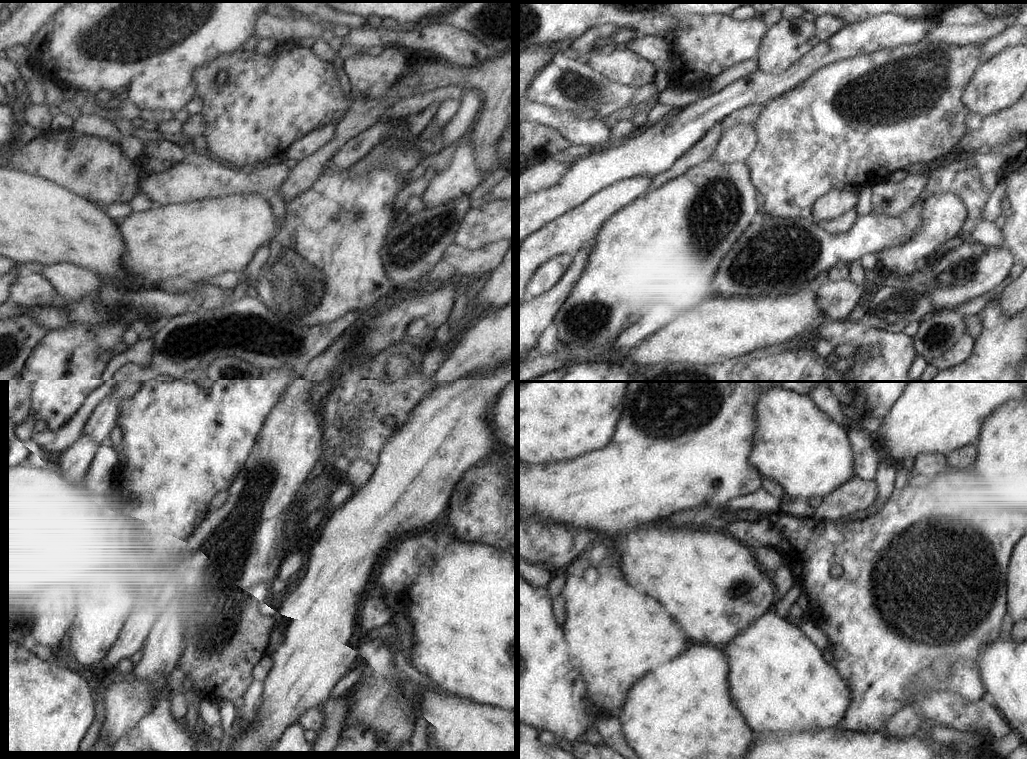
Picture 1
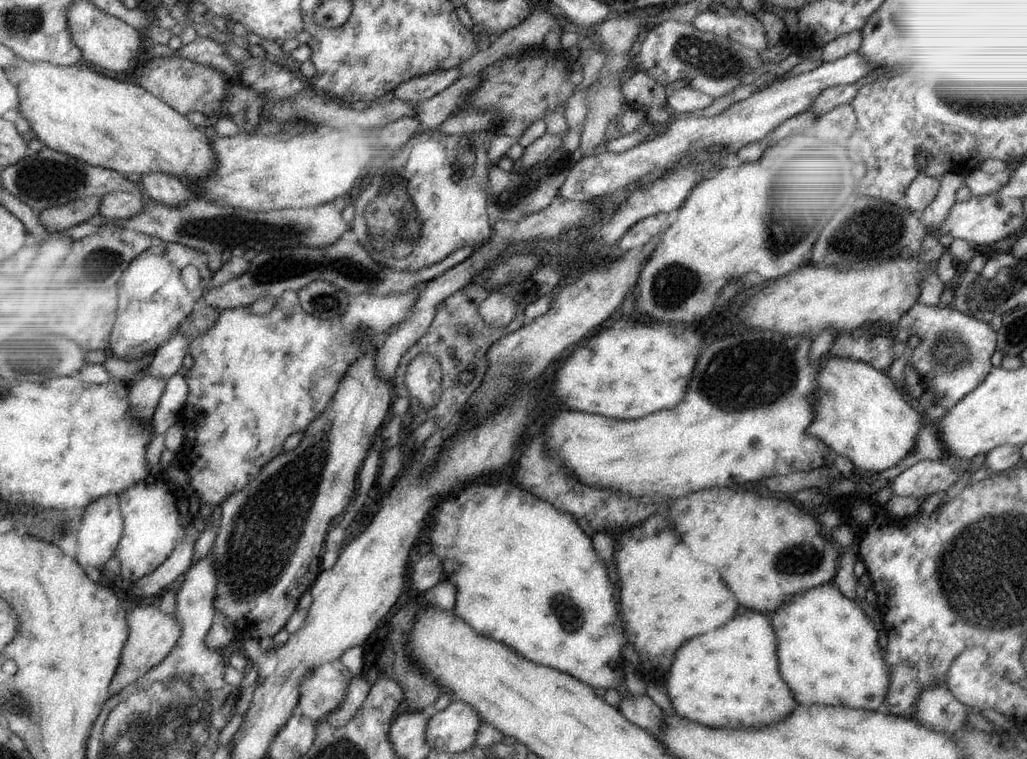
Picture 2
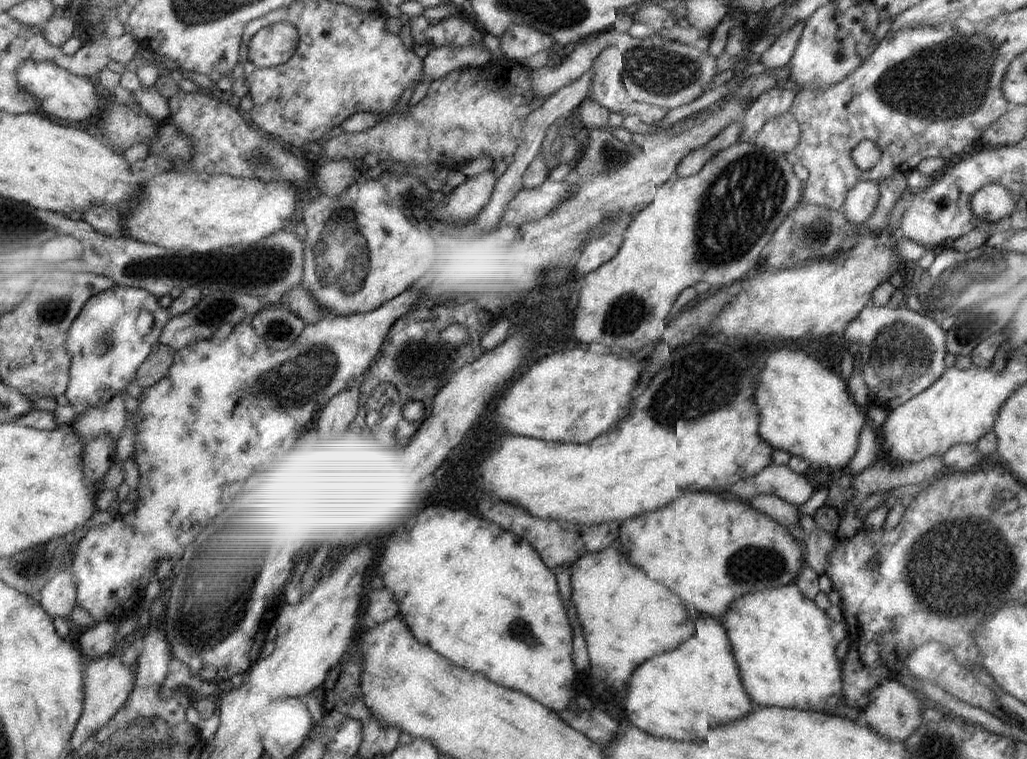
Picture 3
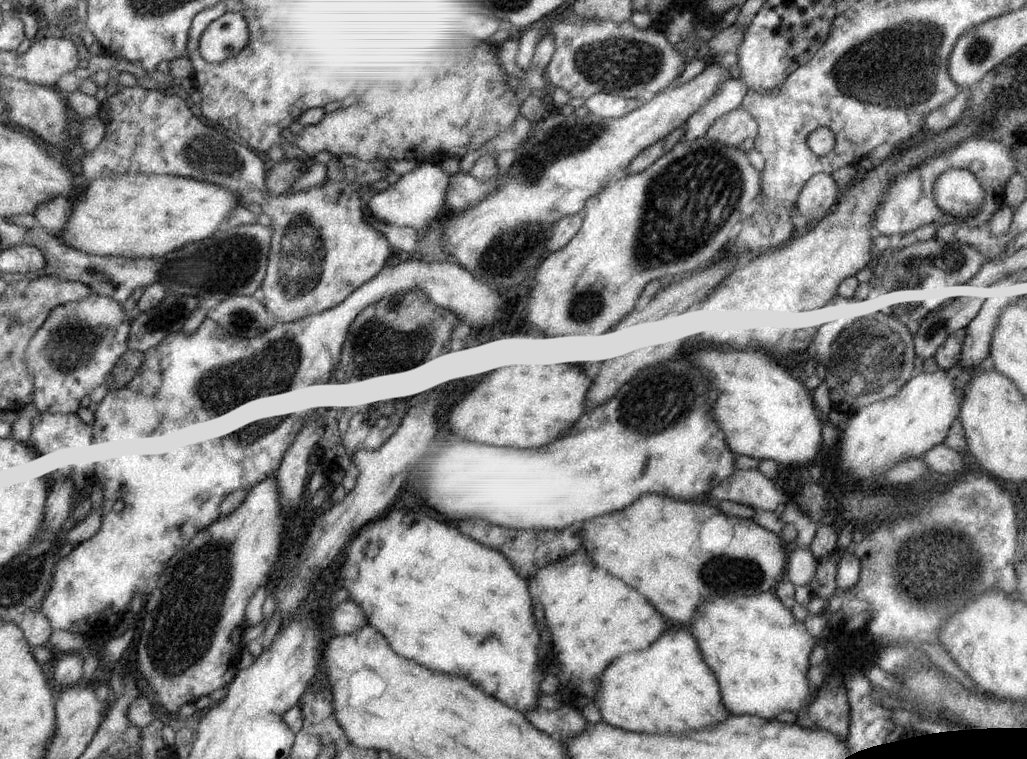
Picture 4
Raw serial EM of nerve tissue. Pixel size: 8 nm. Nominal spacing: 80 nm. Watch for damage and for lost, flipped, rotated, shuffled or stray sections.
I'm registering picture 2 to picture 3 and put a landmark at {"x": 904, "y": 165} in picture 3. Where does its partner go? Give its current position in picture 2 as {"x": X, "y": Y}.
{"x": 959, "y": 167}

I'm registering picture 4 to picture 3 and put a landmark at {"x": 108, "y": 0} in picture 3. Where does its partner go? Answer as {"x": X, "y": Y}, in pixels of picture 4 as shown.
{"x": 57, "y": 1}

